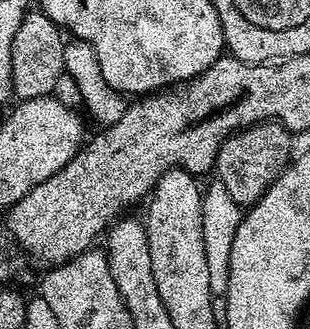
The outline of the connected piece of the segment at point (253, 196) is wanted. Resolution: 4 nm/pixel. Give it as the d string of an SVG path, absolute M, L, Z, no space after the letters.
M258 123L245 131L235 131L220 145L220 153L214 162L213 174L216 182L228 189L232 201L236 201L244 209L249 209L264 197L267 189L285 172L292 162L290 155L291 132L280 123Z

